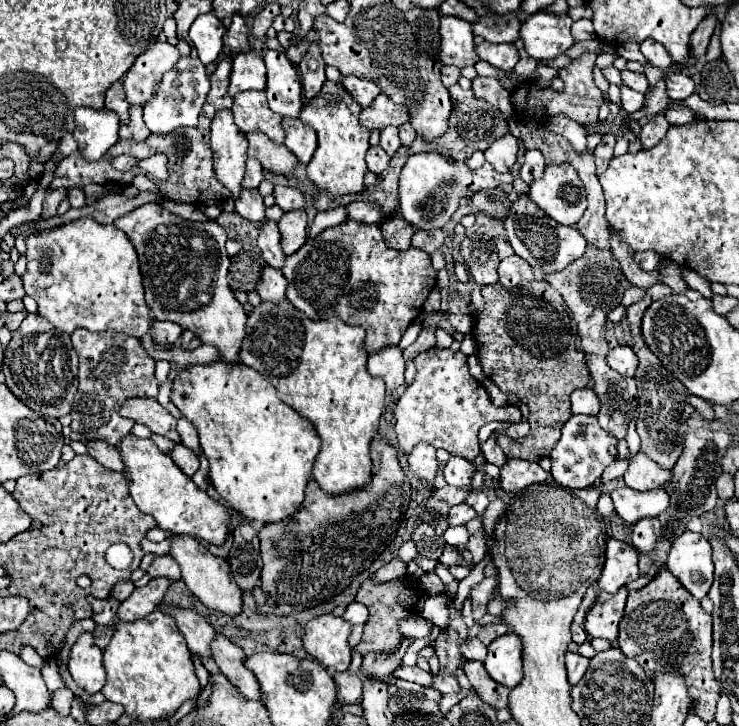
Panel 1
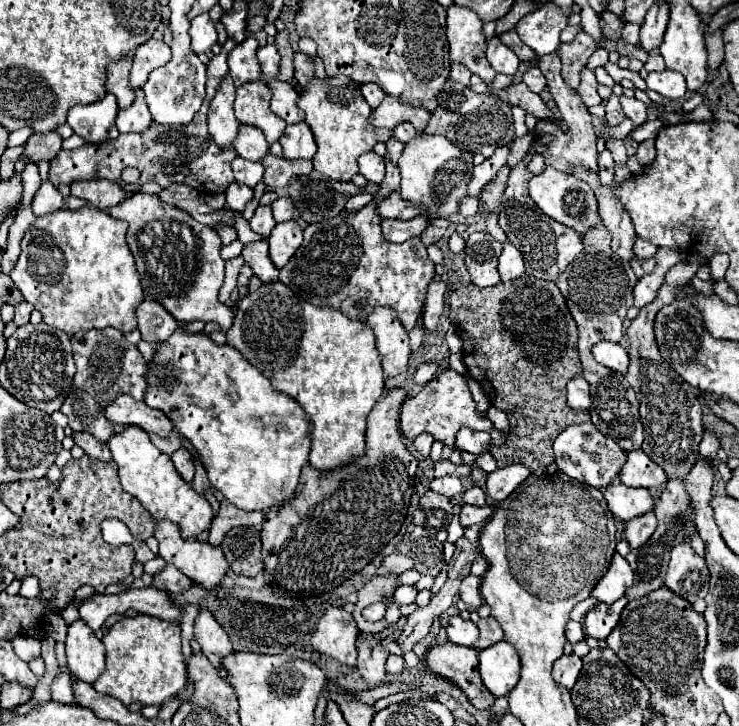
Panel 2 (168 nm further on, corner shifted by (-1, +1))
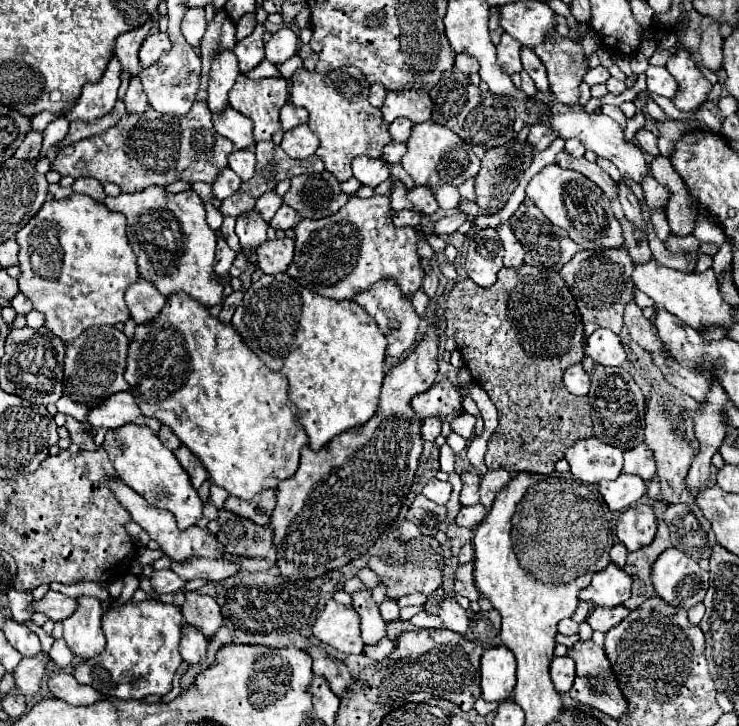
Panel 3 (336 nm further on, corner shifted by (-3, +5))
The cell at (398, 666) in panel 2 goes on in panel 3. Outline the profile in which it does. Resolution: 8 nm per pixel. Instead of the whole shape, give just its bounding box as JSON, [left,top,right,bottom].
[365,639,395,661]

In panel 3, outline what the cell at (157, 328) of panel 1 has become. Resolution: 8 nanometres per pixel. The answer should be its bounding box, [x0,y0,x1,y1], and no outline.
[125,279,167,325]

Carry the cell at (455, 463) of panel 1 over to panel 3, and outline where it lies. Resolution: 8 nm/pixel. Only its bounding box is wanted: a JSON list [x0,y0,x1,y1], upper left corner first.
[423,479,451,505]

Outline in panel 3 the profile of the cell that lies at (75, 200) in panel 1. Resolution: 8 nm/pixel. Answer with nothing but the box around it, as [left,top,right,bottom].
[73,177,105,201]

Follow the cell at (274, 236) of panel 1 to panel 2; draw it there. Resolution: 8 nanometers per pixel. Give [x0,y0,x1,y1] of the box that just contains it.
[249,205,275,237]

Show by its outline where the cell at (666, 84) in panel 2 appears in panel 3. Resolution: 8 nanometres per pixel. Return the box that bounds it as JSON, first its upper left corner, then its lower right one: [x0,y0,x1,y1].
[645,65,677,99]

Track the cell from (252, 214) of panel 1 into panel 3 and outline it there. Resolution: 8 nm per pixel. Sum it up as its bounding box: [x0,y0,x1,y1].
[213,169,243,199]

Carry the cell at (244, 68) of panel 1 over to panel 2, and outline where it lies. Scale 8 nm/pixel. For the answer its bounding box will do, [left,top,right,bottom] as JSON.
[227,35,261,87]

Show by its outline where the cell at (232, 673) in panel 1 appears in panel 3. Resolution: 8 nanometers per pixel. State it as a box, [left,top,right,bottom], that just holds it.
[181,593,223,641]

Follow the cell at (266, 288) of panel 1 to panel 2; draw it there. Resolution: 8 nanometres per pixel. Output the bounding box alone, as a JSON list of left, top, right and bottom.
[241,241,279,283]

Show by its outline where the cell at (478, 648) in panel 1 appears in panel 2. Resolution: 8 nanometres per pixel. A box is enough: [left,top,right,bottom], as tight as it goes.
[445,615,479,647]

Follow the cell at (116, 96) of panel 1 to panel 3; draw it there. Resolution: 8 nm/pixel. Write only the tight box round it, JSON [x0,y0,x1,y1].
[113,21,151,75]

